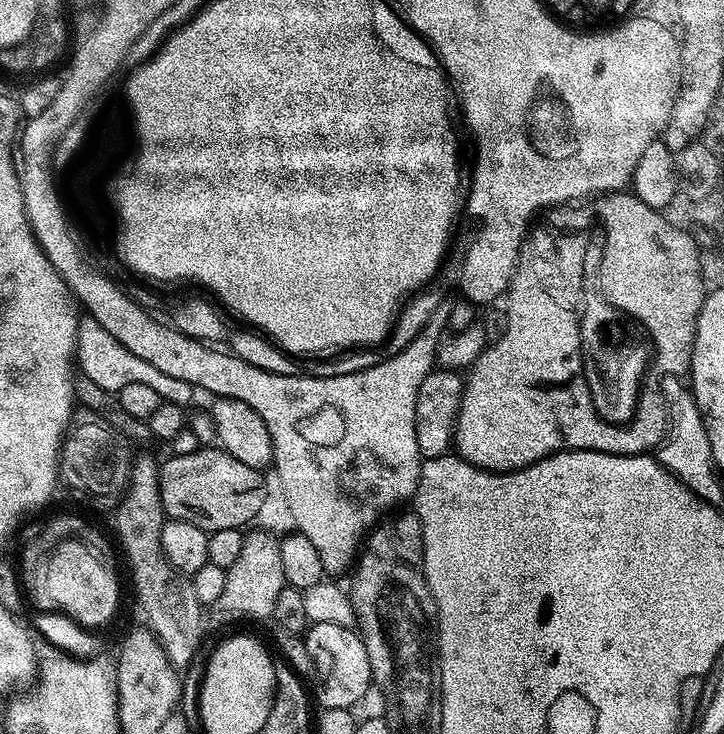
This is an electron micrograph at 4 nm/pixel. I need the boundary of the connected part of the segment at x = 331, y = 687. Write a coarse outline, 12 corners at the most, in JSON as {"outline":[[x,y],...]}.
{"outline":[[313,623],[303,637],[321,709],[373,687],[360,633]]}

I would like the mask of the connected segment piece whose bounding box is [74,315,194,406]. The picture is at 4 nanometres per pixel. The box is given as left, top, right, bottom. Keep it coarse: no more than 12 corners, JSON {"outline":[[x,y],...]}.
{"outline":[[93,316],[76,325],[79,371],[106,391],[126,382],[191,405],[194,389],[130,354]]}

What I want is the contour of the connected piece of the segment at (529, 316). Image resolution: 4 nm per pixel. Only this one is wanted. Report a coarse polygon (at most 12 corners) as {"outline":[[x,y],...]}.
{"outline":[[524,272],[463,377],[460,459],[485,472],[565,450],[643,456],[670,408],[596,412],[576,325]]}

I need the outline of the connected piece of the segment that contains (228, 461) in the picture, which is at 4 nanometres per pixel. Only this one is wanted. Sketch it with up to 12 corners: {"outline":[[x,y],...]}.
{"outline":[[219,446],[160,464],[165,513],[203,532],[243,529],[261,469]]}

